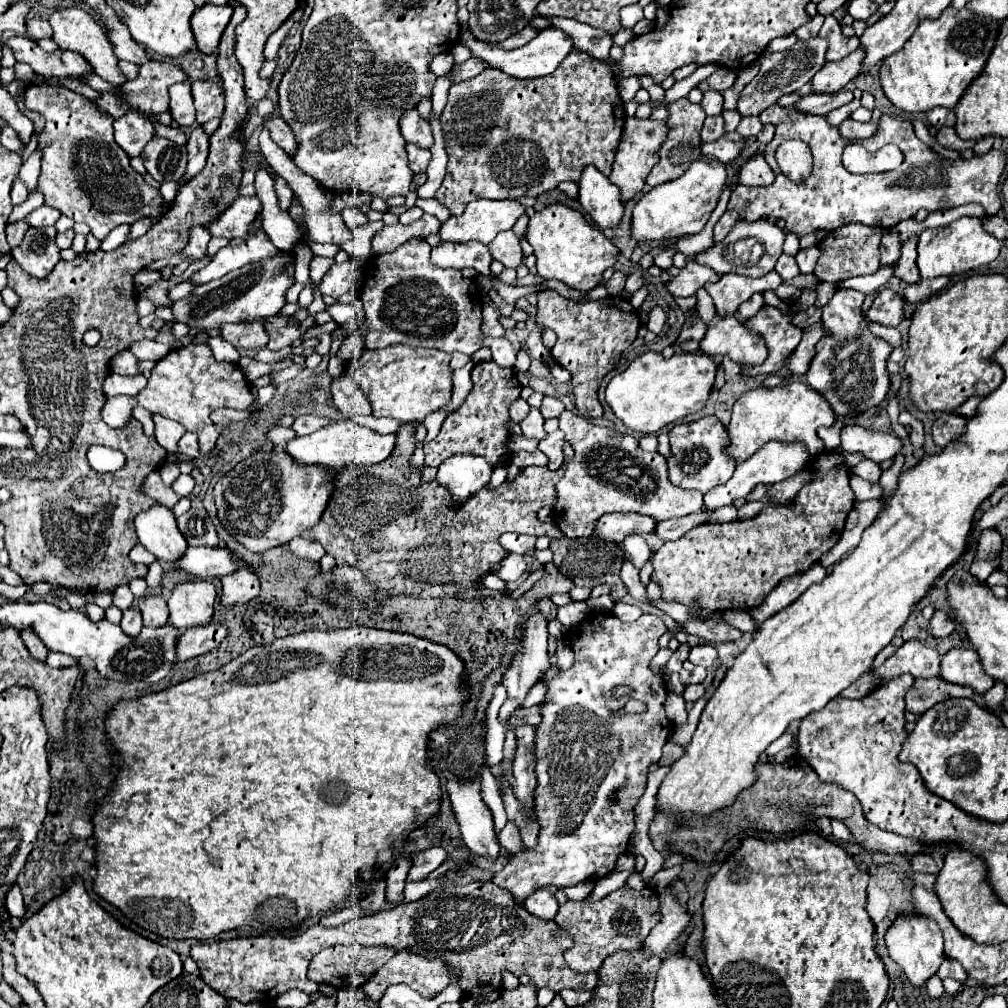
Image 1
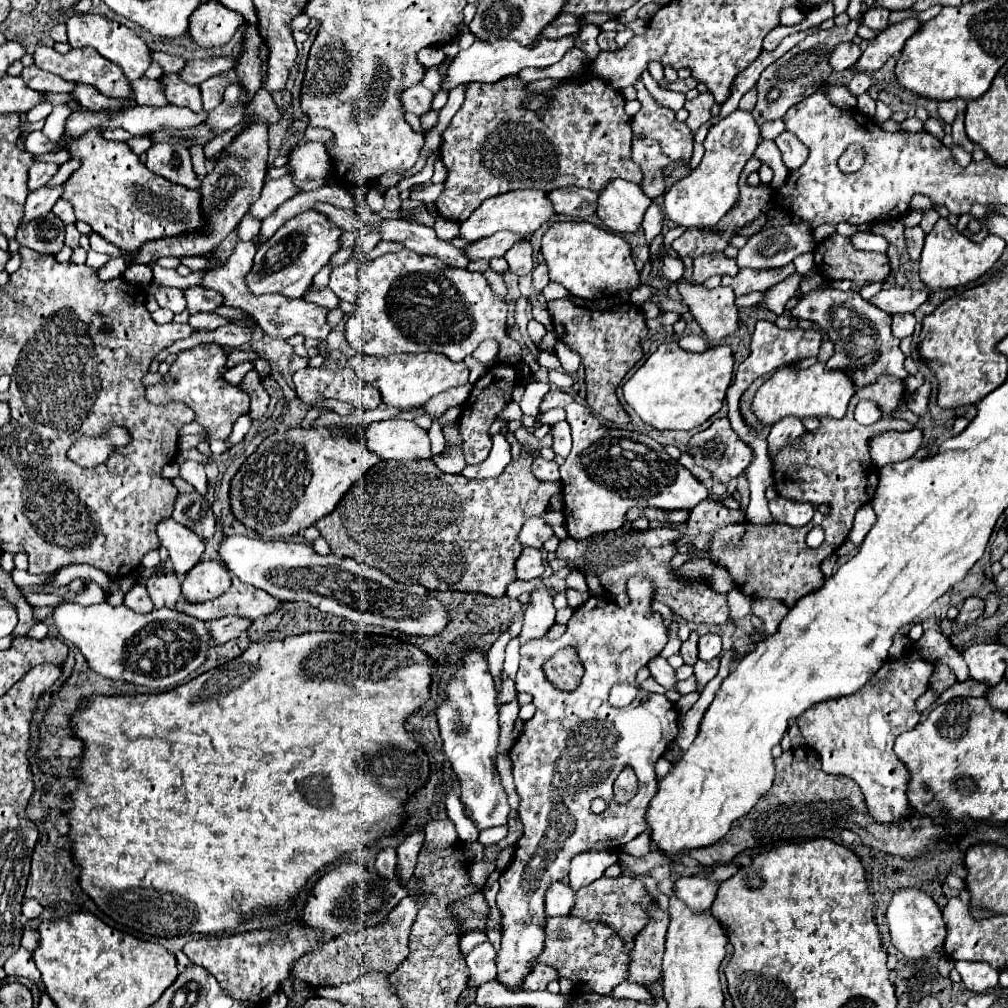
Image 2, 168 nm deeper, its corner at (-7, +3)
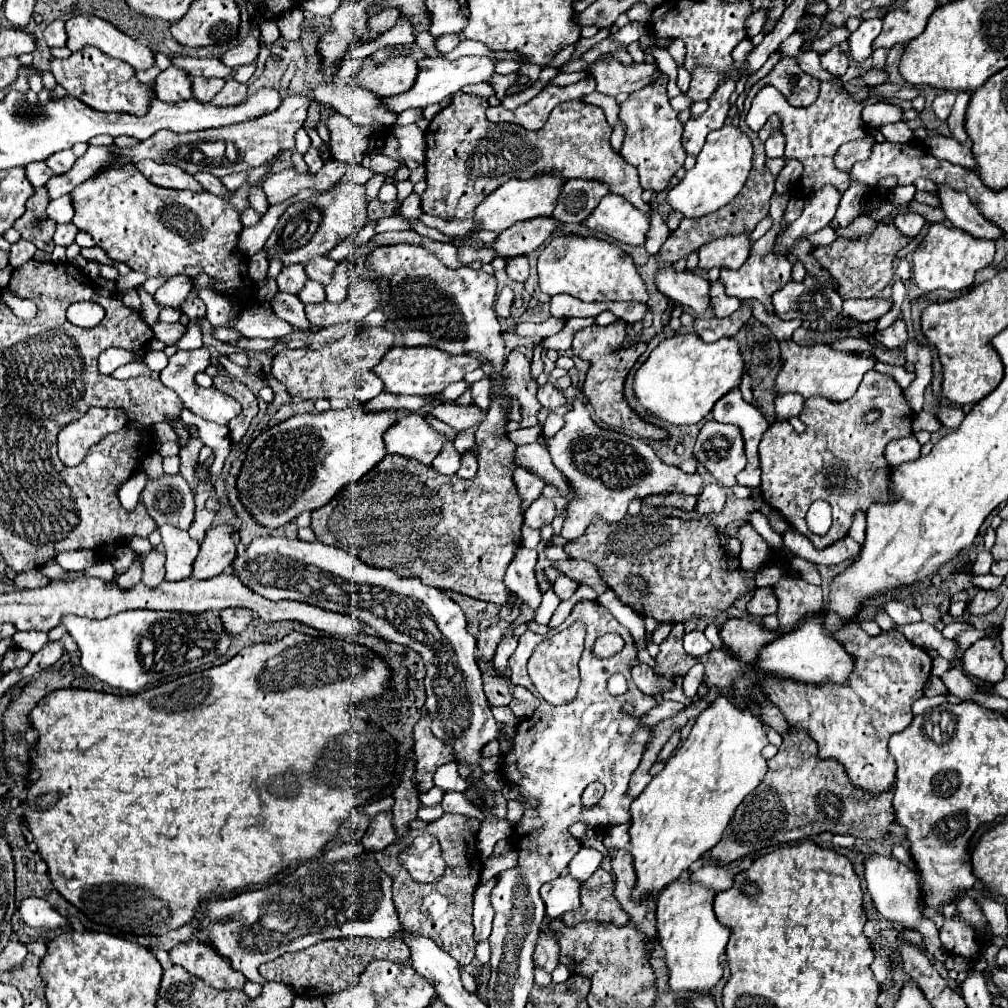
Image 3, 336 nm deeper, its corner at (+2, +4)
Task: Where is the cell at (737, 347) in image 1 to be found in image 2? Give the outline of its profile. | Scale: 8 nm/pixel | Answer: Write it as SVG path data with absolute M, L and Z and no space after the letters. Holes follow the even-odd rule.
M681 279L679 293L703 329L709 345L719 345L721 339L739 331L741 317L735 307L735 295L731 287L719 285L715 289L705 289L703 285L693 285Z

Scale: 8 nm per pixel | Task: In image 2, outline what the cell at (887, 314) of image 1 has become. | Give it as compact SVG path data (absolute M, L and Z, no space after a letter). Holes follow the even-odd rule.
M899 313L899 315L893 315L891 317L891 329L893 329L893 335L897 339L903 339L903 337L909 337L913 335L913 329L915 329L915 317L911 313Z

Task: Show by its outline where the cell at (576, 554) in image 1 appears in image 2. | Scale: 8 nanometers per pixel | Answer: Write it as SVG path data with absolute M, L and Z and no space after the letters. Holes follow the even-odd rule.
M621 527L619 531L609 531L591 539L563 539L557 547L557 557L563 559L571 569L577 569L581 573L593 573L599 577L601 585L615 595L615 603L619 607L627 607L631 603L627 595L627 579L635 575L643 575L651 579L655 585L653 599L669 605L675 613L679 613L687 621L695 623L725 623L727 621L727 595L719 595L711 591L705 583L687 583L679 581L671 571L669 565L671 557L675 555L673 541L679 539L681 533L661 527L661 529L647 529L647 531L635 531L631 527Z

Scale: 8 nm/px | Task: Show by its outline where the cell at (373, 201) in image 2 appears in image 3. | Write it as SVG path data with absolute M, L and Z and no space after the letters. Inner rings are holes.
M384 183L381 187L378 199L380 202L394 202L397 198L397 189L394 183Z

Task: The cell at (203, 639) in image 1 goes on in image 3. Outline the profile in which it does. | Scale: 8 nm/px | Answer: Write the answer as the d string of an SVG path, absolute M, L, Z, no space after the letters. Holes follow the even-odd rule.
M230 608L230 610L222 610L220 618L230 634L240 634L254 616L246 608Z

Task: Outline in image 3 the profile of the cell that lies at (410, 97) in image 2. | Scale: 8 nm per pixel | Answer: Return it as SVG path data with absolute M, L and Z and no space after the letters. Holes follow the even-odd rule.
M392 56L382 64L374 64L370 58L364 58L360 70L352 76L352 84L382 98L390 98L410 90L416 74L418 66L410 56Z

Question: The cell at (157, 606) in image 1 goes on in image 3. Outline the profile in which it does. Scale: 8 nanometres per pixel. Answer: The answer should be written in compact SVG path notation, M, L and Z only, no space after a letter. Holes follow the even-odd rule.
M152 550L144 556L144 574L142 574L142 582L150 588L156 588L162 580L164 580L164 560L166 556L160 550Z

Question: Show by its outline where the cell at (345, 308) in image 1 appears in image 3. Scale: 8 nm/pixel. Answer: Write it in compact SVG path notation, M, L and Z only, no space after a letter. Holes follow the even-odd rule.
M284 266L282 272L276 276L276 284L280 292L290 292L298 294L306 282L306 272L304 266Z

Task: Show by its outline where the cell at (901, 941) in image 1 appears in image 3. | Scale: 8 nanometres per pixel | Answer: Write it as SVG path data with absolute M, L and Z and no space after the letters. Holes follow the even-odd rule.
M868 856L864 860L864 878L874 906L884 918L888 918L892 924L918 930L920 934L938 934L938 928L934 926L934 922L922 916L918 874L912 868L908 868L906 864L902 864L892 856Z

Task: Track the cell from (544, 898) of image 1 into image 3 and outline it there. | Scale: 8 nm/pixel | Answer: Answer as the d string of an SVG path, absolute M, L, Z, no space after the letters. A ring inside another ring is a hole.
M570 874L544 884L540 888L540 896L546 904L548 918L560 918L564 912L576 910L580 906L580 886L580 880L574 880Z

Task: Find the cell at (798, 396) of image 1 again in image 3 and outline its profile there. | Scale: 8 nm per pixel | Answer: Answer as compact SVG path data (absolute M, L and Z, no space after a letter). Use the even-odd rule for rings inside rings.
M782 342L780 354L786 354L788 358L784 360L778 380L776 380L776 388L774 388L776 394L798 392L804 398L826 396L832 402L842 402L842 400L848 400L850 396L854 396L862 376L868 370L872 370L876 364L874 358L860 358L852 352L838 352L832 346L822 344L822 342L808 344L808 346L800 346L796 342Z

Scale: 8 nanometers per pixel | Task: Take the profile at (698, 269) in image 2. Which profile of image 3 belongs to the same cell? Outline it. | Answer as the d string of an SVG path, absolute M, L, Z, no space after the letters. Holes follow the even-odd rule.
M738 234L738 236L724 236L714 242L708 242L700 248L700 268L710 270L714 266L718 268L732 268L738 270L748 254L750 254L750 234Z

